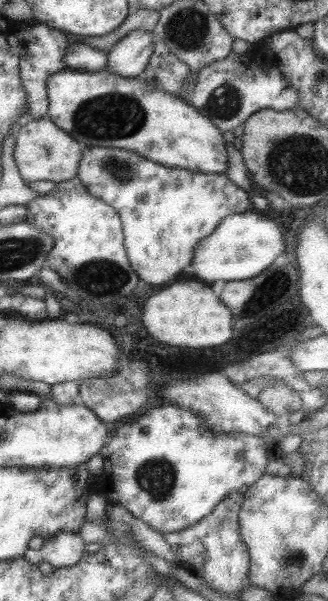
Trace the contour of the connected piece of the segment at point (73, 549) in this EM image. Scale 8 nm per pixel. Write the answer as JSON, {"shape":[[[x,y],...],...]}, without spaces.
{"shape":[[[63,532],[48,538],[39,551],[29,549],[23,557],[37,567],[40,563],[49,563],[59,569],[77,565],[85,554],[83,538],[75,532]]]}

